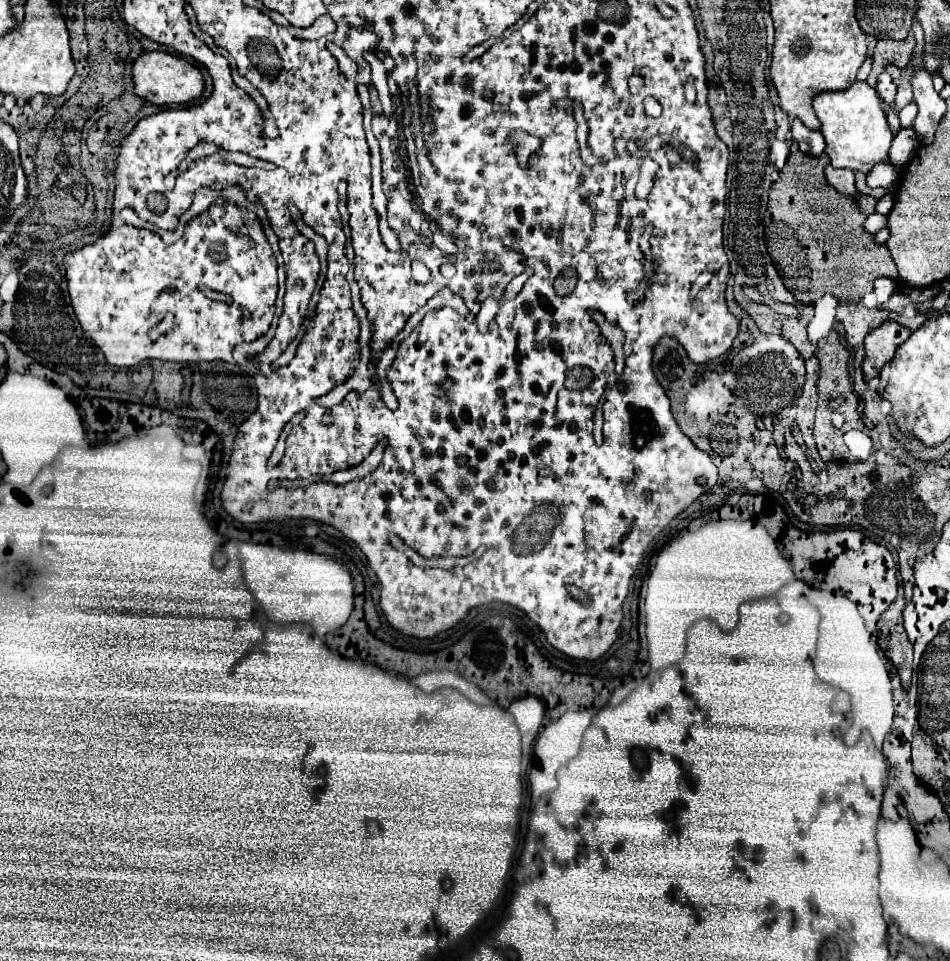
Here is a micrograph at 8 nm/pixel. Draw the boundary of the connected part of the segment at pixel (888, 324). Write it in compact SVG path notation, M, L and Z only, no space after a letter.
M885 321L865 337L865 363L863 377L869 381L879 375L881 367L893 359L895 349L909 339L913 331L909 327L899 325L897 321Z

